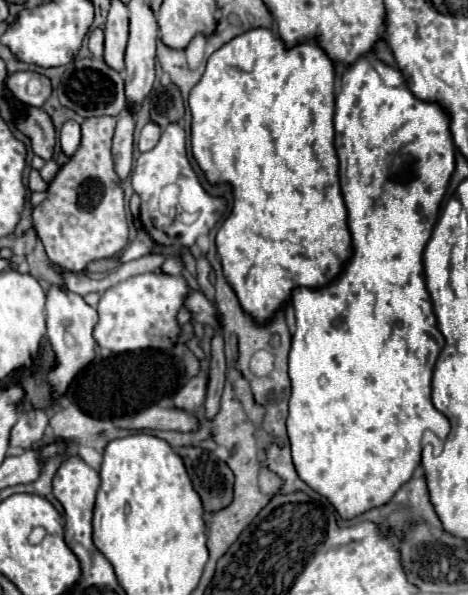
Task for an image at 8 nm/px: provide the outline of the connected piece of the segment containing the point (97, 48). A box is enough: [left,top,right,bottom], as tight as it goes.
[89,29,103,59]

